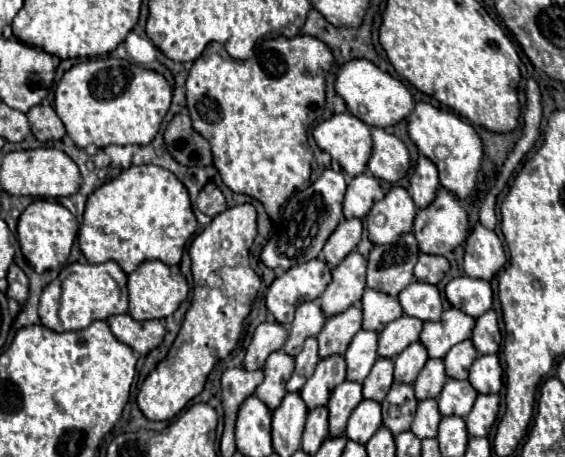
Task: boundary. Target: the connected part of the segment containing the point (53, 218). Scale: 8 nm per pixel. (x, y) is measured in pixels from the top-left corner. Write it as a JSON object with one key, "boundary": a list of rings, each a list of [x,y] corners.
{"boundary":[[[38,199],[38,201],[30,203],[18,219],[20,249],[36,273],[44,273],[50,269],[62,269],[70,255],[76,233],[78,233],[76,217],[64,205],[60,205],[56,201]]]}

